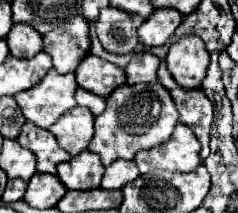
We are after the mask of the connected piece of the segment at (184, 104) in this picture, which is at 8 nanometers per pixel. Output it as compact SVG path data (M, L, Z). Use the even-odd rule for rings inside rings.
M161 61L157 69L157 79L161 85L165 85L165 89L169 89L179 111L179 121L187 125L199 139L201 159L205 159L209 155L209 129L213 121L213 103L205 97L201 89L191 89L191 91L181 89L175 83L175 79L169 75L165 61Z

